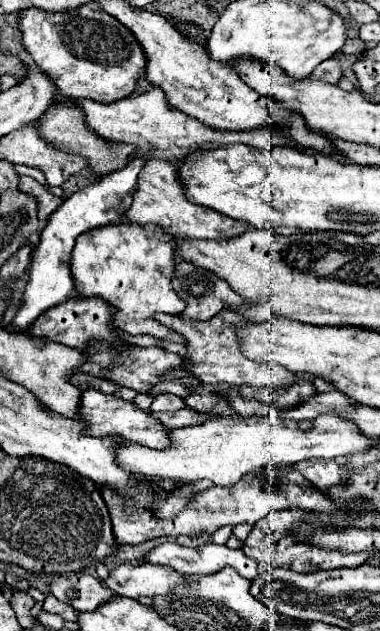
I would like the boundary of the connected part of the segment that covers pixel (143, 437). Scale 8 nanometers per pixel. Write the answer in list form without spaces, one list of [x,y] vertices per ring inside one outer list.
[[[85,390],[83,392],[83,402],[81,408],[83,410],[83,422],[89,428],[89,434],[95,436],[121,436],[125,442],[137,442],[141,446],[149,446],[149,448],[169,448],[171,446],[171,438],[169,438],[169,428],[163,426],[163,422],[155,416],[151,416],[149,412],[137,408],[133,402],[123,400],[119,396],[113,394],[103,394],[99,390]]]

